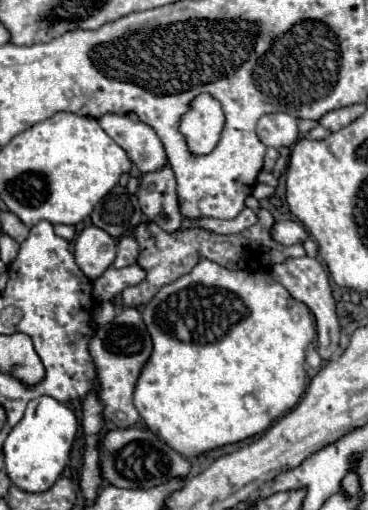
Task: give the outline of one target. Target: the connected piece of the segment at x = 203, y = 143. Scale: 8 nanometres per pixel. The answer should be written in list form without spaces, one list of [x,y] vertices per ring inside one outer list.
[[[200,94],[192,100],[190,110],[180,120],[180,132],[186,138],[188,150],[194,156],[210,154],[222,134],[224,112],[220,102],[210,94]]]

